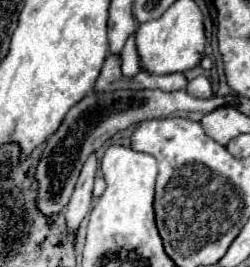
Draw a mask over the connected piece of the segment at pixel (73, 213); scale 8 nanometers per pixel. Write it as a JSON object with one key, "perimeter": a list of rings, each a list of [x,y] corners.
{"perimeter":[[[91,154],[89,160],[85,162],[81,174],[79,174],[79,182],[75,186],[75,192],[71,196],[71,202],[65,210],[65,218],[67,218],[67,230],[71,230],[71,234],[75,234],[79,230],[79,224],[83,222],[83,218],[89,214],[91,210],[91,190],[93,190],[93,180],[95,180],[95,170],[97,170],[97,156]]]}

